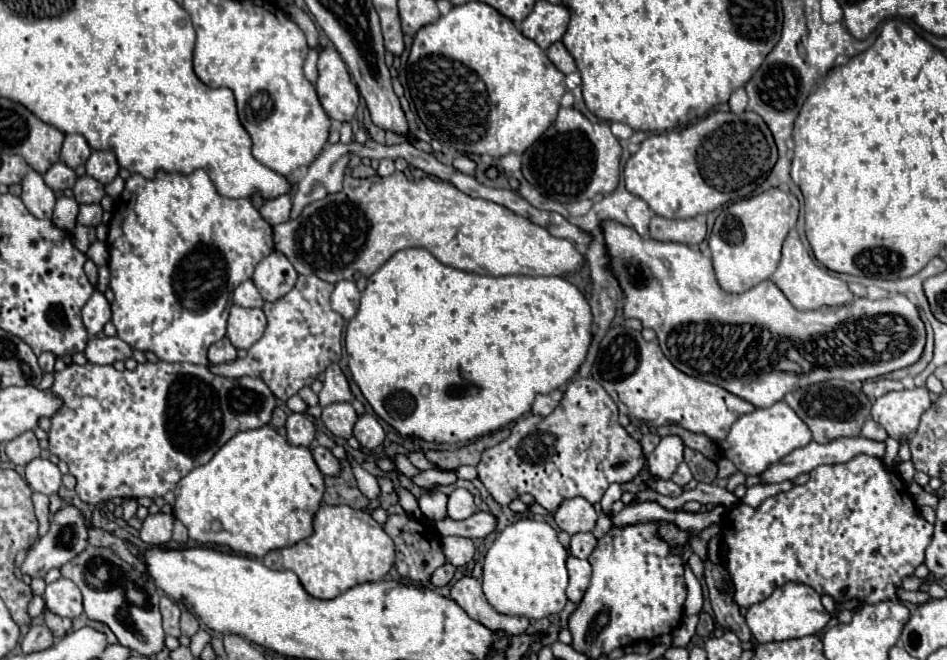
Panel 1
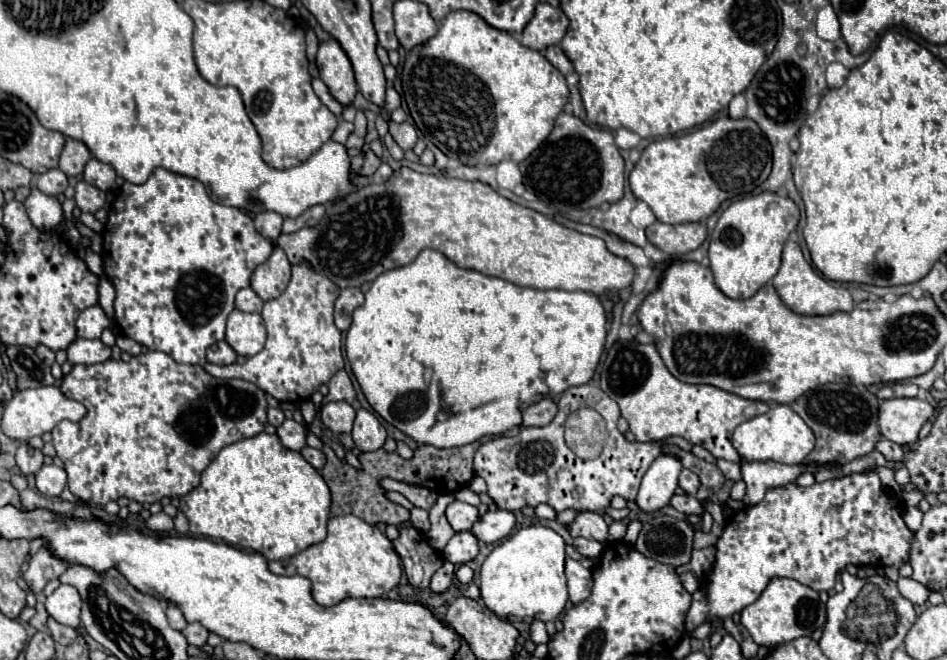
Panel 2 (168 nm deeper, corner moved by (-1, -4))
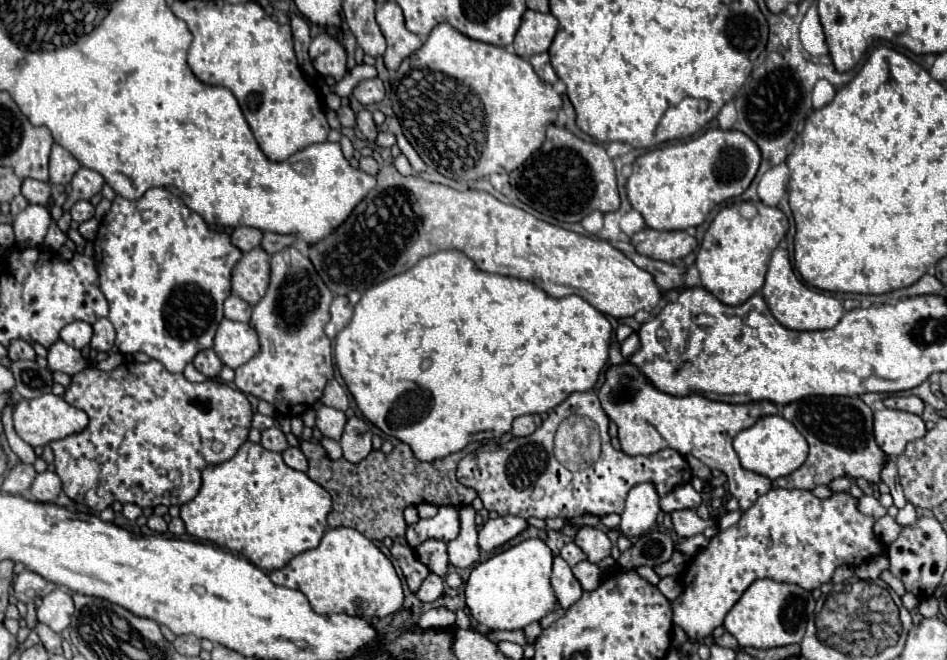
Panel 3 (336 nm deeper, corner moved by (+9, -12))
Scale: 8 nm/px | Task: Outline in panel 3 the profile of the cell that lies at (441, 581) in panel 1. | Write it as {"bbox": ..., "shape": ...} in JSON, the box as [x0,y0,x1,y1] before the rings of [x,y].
{"bbox":[417,573,445,603],"shape":[[[431,573],[431,575],[423,581],[423,585],[419,587],[417,597],[419,597],[419,601],[423,601],[423,603],[431,603],[431,601],[437,601],[437,599],[443,595],[443,589],[445,589],[443,577]]]}

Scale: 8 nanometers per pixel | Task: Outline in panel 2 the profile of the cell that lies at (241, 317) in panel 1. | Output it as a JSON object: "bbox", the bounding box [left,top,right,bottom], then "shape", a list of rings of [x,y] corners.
{"bbox":[227,309,267,357],"shape":[[[235,309],[227,321],[227,343],[233,347],[237,355],[251,357],[259,353],[265,345],[267,331],[263,327],[263,319],[259,313],[243,313]]]}

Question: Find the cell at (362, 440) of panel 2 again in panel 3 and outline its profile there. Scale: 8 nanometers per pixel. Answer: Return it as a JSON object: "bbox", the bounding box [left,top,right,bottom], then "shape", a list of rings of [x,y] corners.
{"bbox":[339,417,371,463],"shape":[[[351,417],[345,425],[345,431],[343,431],[343,437],[339,443],[343,449],[343,457],[351,463],[359,463],[361,459],[365,459],[371,453],[369,425],[359,417]]]}

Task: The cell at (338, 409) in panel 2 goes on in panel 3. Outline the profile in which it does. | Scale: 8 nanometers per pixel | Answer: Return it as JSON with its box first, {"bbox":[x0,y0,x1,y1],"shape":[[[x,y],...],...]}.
{"bbox":[317,405,347,441],"shape":[[[321,405],[317,409],[317,429],[323,433],[323,437],[339,441],[345,423],[347,423],[347,417],[343,411],[337,411],[337,409],[325,407],[325,405]]]}

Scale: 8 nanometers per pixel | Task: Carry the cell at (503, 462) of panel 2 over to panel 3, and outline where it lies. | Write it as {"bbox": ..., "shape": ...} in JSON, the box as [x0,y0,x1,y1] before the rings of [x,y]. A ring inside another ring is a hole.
{"bbox":[457,391,691,519],"shape":[[[593,391],[573,393],[569,395],[559,407],[555,407],[543,425],[529,437],[511,439],[503,445],[483,447],[473,453],[467,453],[457,467],[457,481],[465,487],[477,491],[479,499],[483,501],[487,511],[495,511],[497,515],[519,515],[519,517],[539,517],[539,519],[553,519],[553,517],[581,517],[581,515],[611,515],[623,513],[625,497],[631,487],[639,483],[653,483],[657,495],[667,495],[673,487],[691,481],[691,467],[679,451],[663,449],[653,455],[639,455],[629,457],[623,451],[613,449],[607,433],[609,417],[605,415],[597,395]],[[573,415],[587,415],[593,419],[601,431],[601,457],[587,469],[571,473],[553,455],[553,437],[559,423]]]}

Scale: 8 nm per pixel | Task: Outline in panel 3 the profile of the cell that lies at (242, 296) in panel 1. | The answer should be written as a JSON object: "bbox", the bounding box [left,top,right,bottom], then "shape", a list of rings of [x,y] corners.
{"bbox":[225,295,251,323],"shape":[[[229,295],[225,299],[225,317],[231,319],[231,321],[243,321],[243,323],[249,323],[251,319],[251,305],[245,303],[243,299],[239,299],[237,295]]]}

